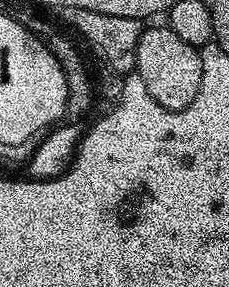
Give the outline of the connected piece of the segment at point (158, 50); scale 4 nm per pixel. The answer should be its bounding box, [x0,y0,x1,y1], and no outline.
[136,25,205,111]

